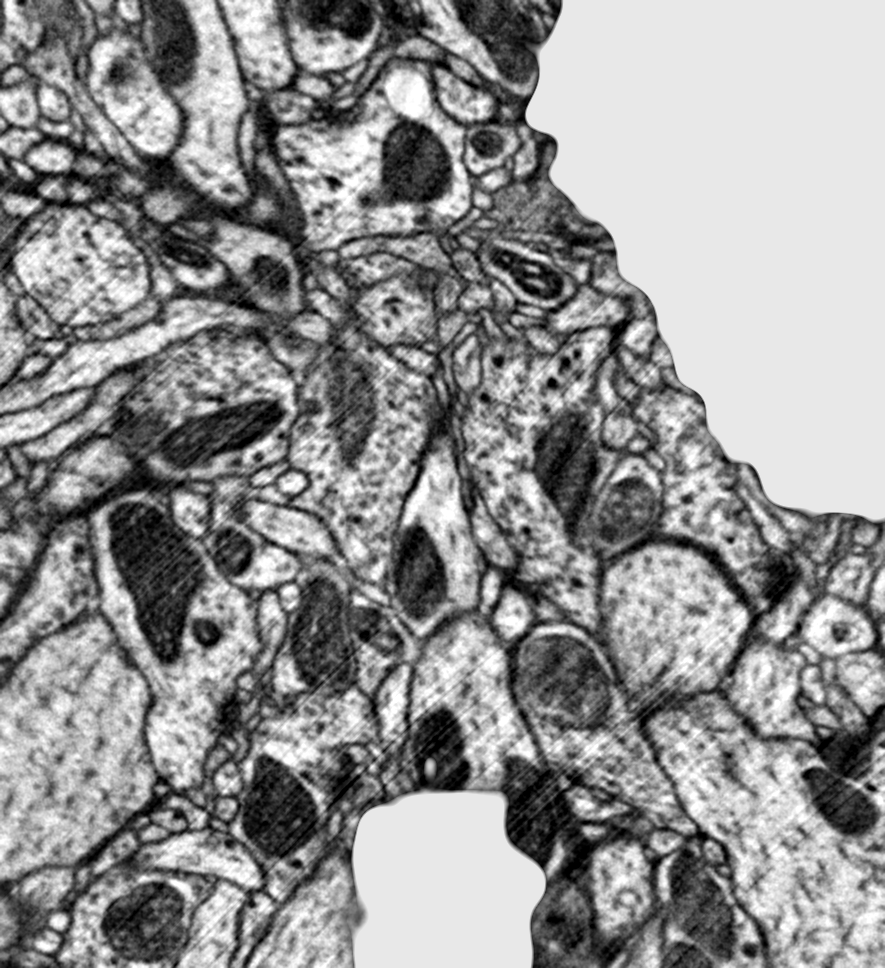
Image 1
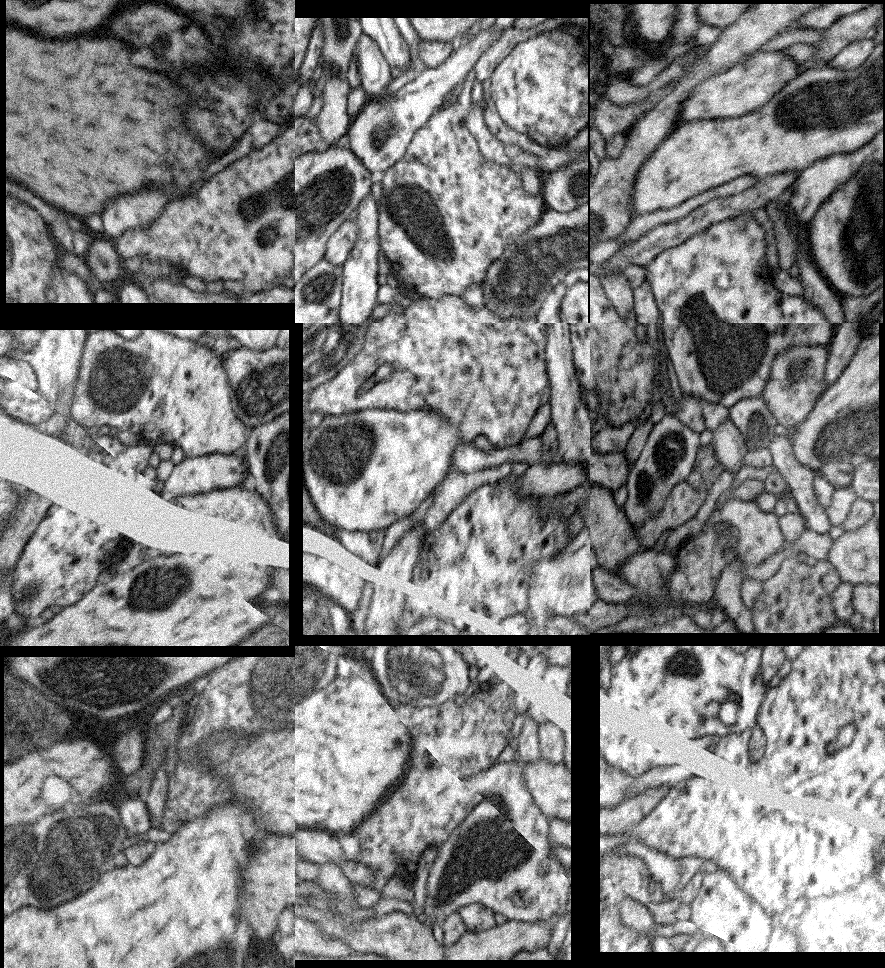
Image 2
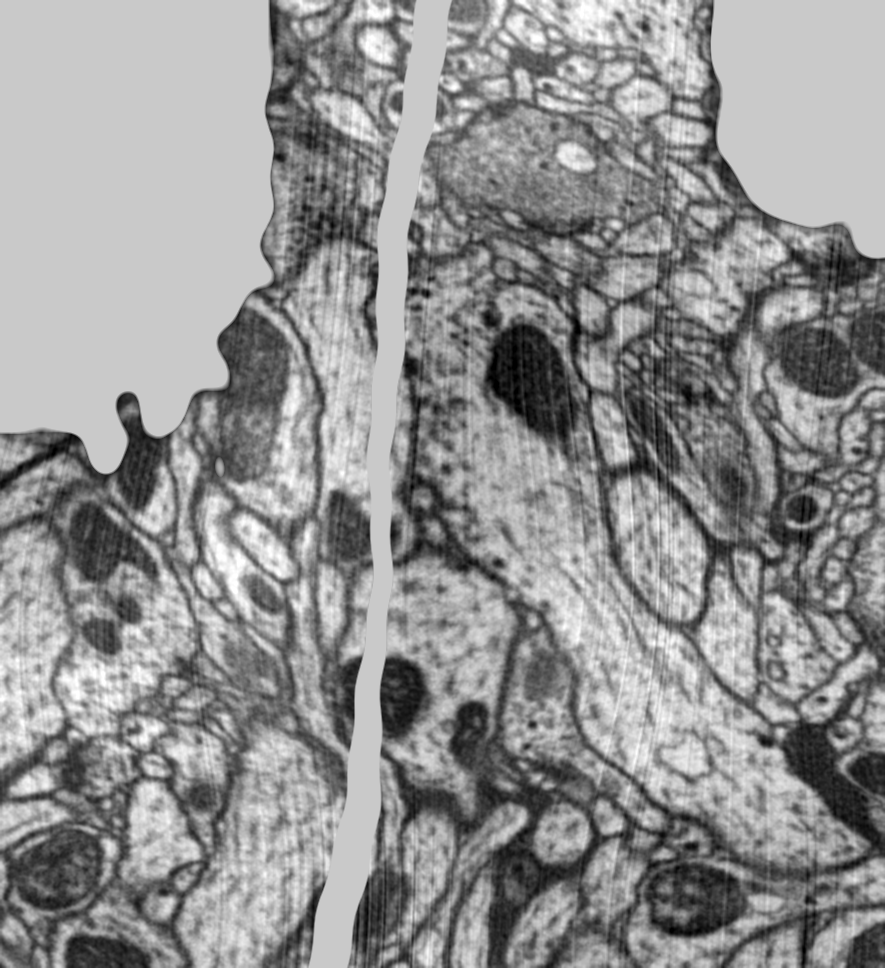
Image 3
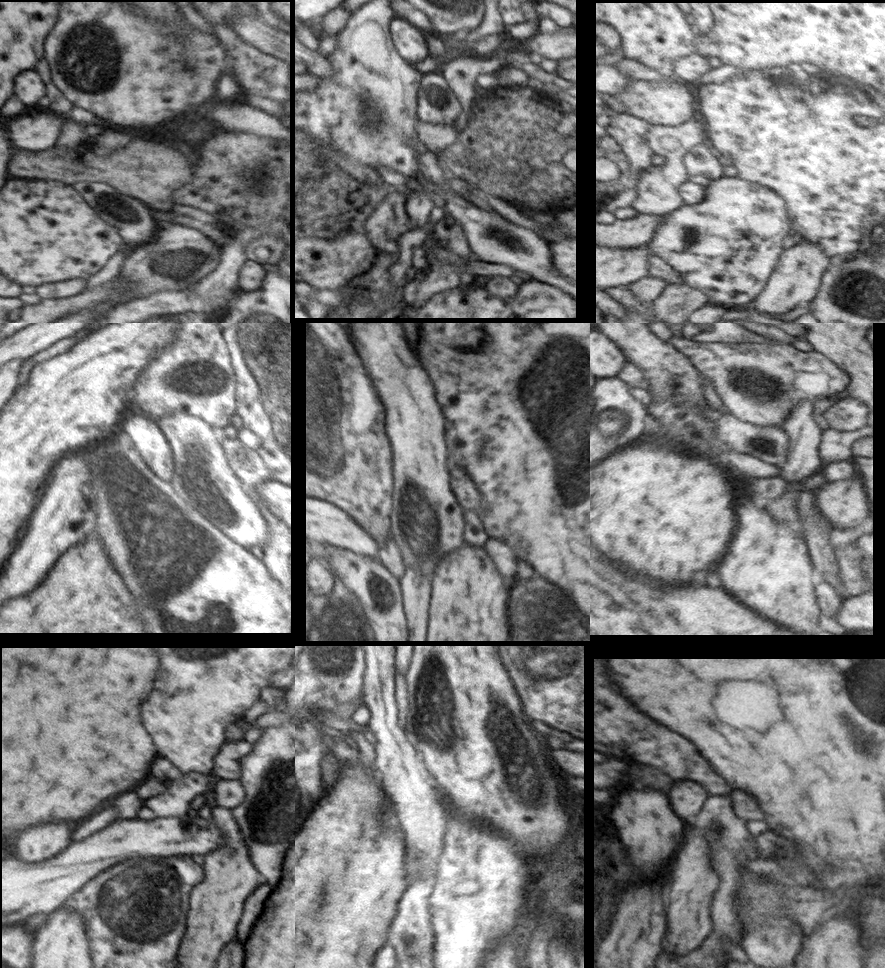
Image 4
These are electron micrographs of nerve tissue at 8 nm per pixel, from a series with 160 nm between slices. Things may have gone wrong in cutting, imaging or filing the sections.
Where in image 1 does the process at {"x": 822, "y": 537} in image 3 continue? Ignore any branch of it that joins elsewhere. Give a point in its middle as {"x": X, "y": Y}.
{"x": 835, "y": 628}

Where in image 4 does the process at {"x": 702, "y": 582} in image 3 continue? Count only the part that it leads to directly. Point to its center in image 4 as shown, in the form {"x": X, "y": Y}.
{"x": 664, "y": 511}

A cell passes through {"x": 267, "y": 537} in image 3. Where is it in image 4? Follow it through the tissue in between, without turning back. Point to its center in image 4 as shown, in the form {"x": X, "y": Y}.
{"x": 317, "y": 520}

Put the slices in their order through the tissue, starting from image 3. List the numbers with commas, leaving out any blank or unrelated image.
3, 4, 1, 2

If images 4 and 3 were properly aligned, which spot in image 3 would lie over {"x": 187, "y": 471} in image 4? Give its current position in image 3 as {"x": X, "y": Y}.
{"x": 126, "y": 479}

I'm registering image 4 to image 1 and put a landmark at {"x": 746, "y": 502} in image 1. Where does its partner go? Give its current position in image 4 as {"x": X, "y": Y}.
{"x": 728, "y": 425}

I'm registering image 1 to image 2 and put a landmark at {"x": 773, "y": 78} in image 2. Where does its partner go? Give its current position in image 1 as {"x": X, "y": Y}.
{"x": 134, "y": 93}

